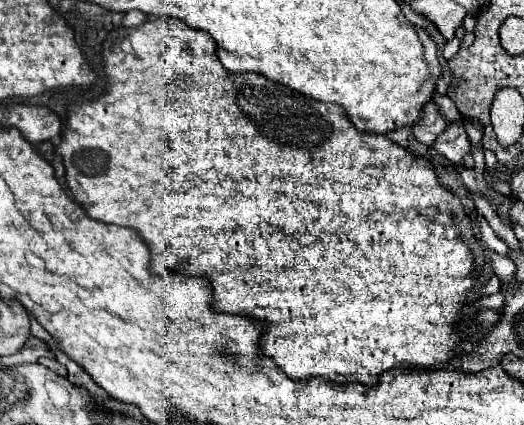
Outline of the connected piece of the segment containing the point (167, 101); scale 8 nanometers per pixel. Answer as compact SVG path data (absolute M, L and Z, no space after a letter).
M176 18L148 20L138 28L118 28L112 32L104 42L104 74L108 76L104 96L92 102L69 105L63 139L56 146L56 152L64 160L66 182L76 202L84 206L94 220L138 230L152 250L152 270L156 274L166 270L190 276L204 274L214 286L212 304L218 312L268 322L260 342L262 352L294 380L320 376L336 384L358 382L374 386L378 384L380 374L390 368L446 368L458 356L462 350L462 338L454 336L454 332L458 332L462 324L462 308L476 284L478 272L484 268L484 258L482 246L474 236L472 218L464 212L460 198L438 182L436 170L426 158L414 156L388 136L358 132L354 124L350 124L344 108L338 104L316 102L286 86L278 86L260 74L228 72L218 60L212 36L194 30Z

